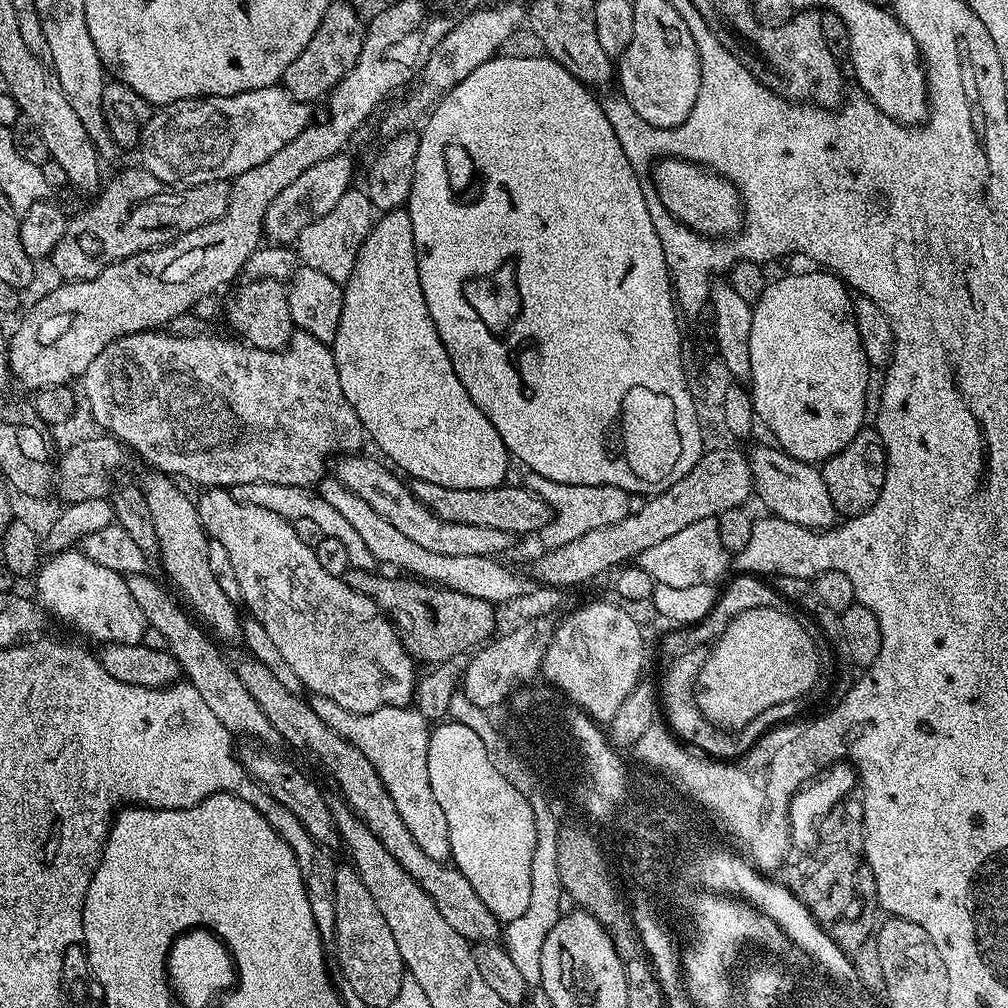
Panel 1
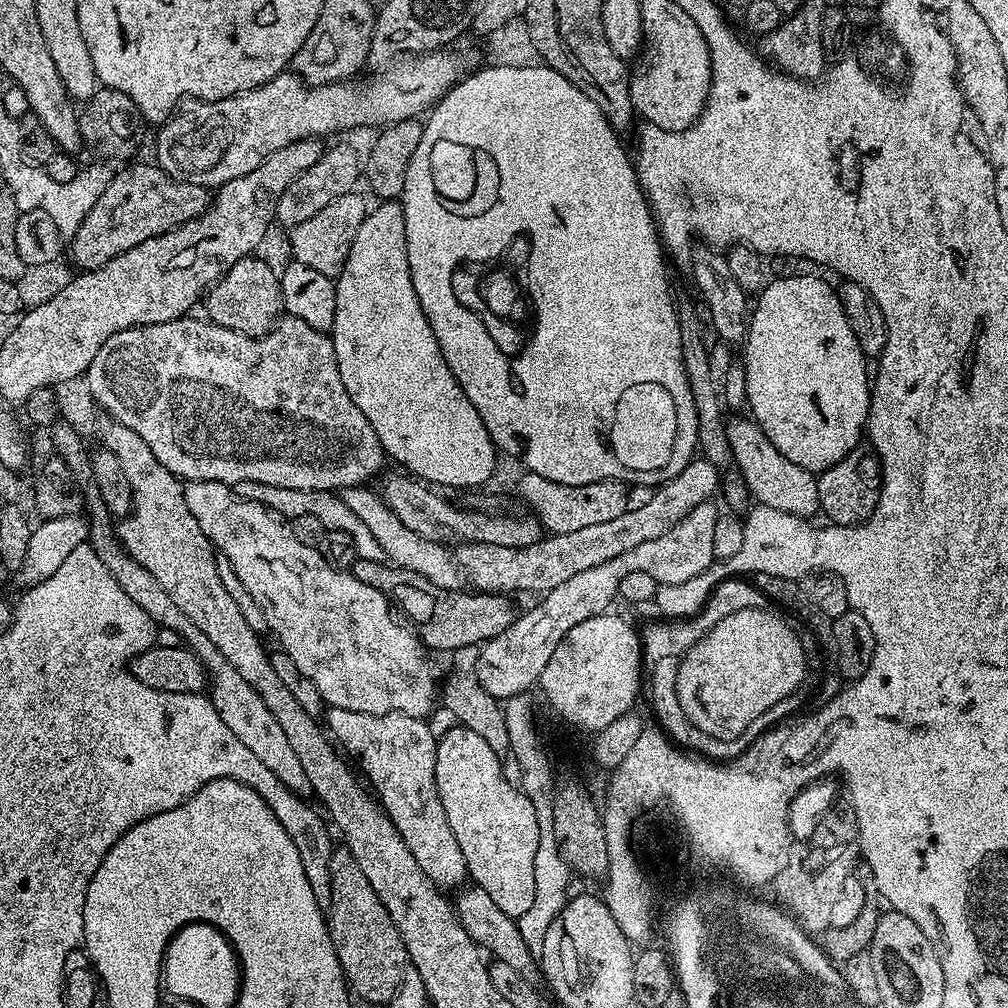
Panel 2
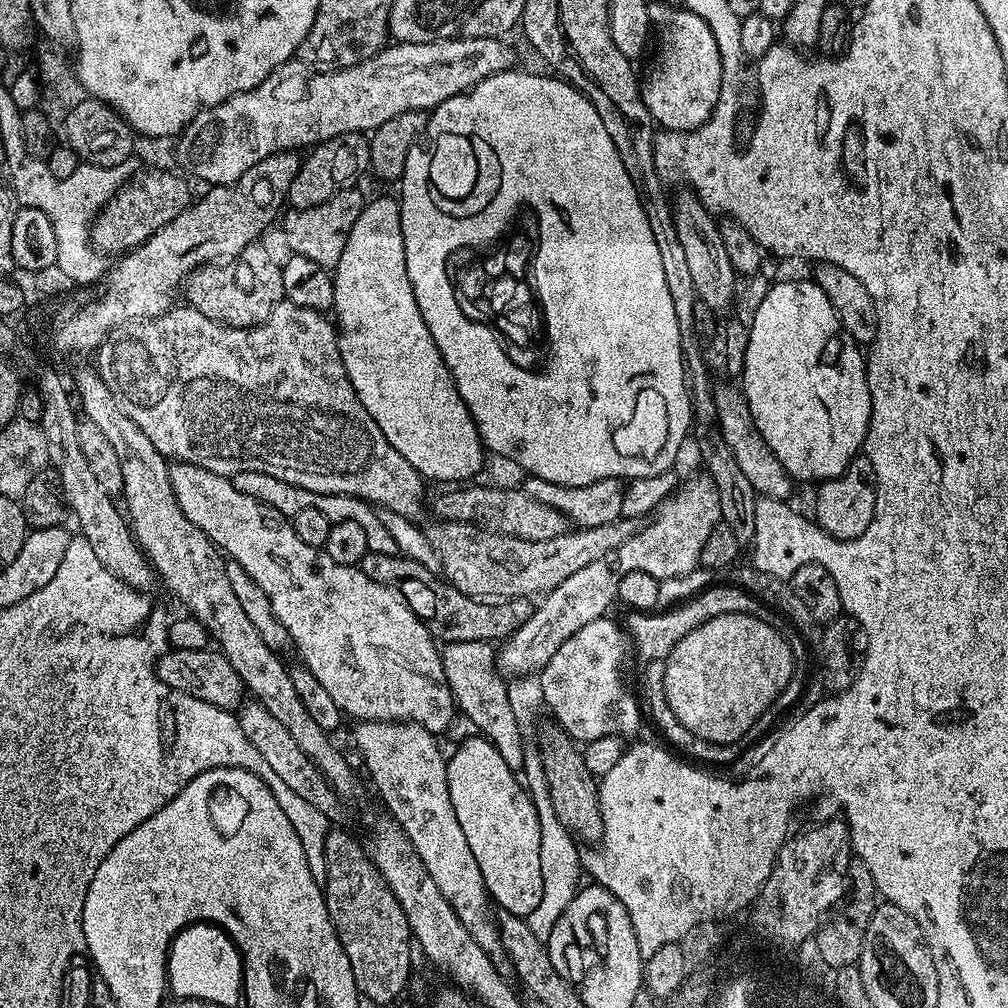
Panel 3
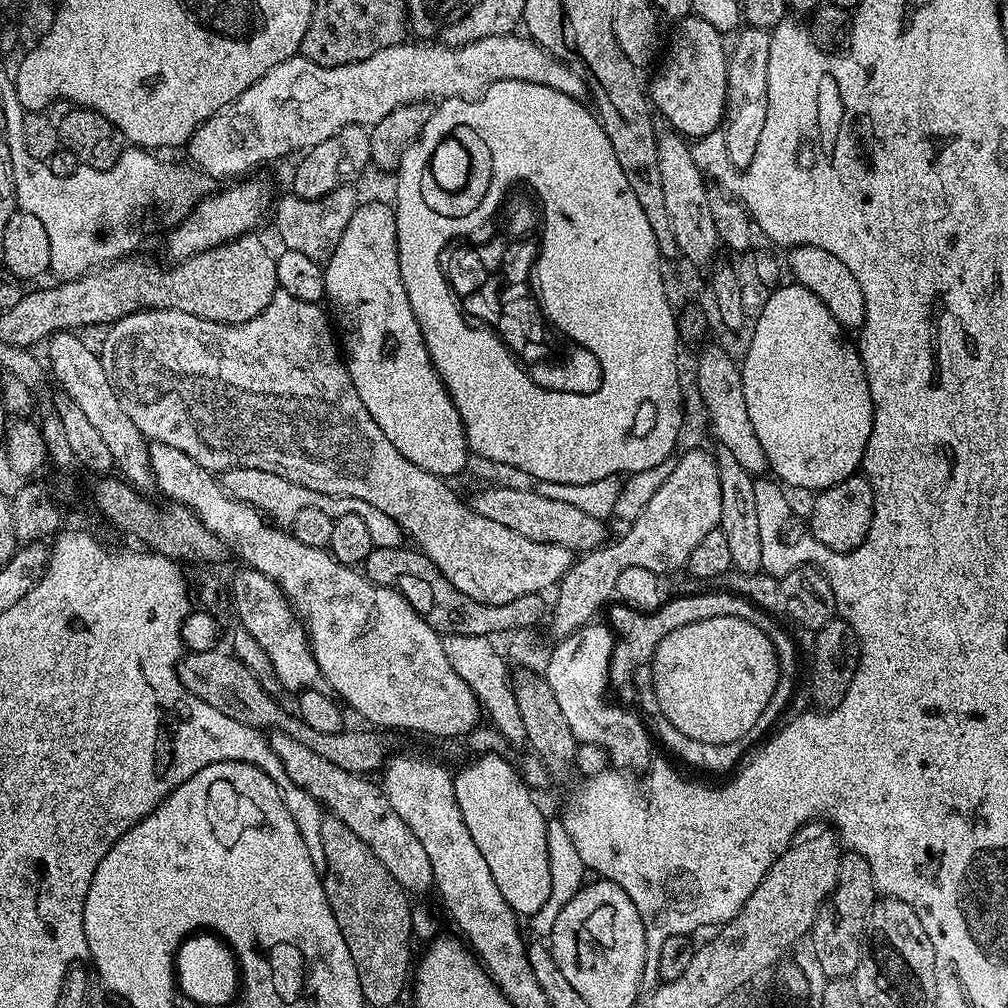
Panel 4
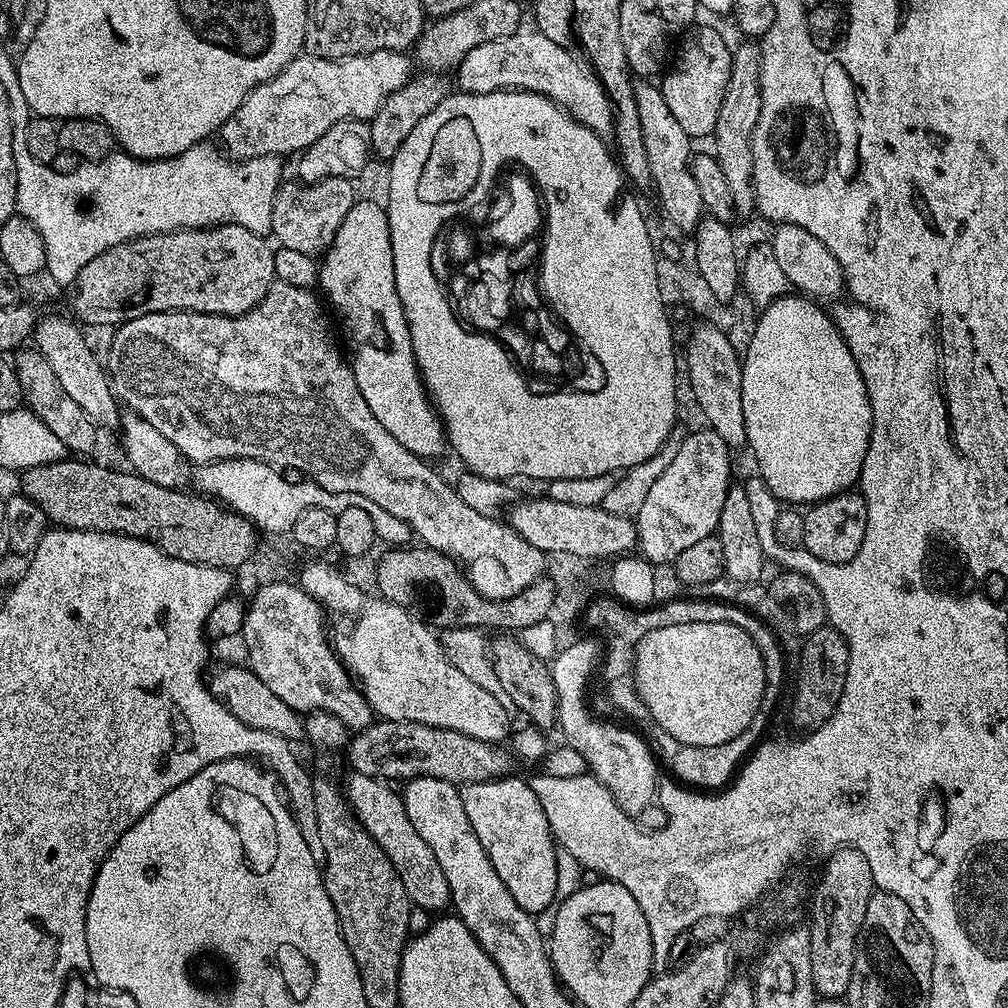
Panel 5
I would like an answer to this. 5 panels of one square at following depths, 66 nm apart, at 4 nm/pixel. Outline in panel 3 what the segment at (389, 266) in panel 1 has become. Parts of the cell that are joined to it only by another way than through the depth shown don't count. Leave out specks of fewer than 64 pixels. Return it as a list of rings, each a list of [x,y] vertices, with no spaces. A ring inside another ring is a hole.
[[[395,195],[380,196],[365,203],[358,222],[354,222],[354,230],[350,230],[350,238],[346,238],[342,258],[338,258],[331,273],[334,286],[331,311],[336,312],[334,327],[340,342],[340,357],[358,394],[358,402],[366,406],[366,414],[378,422],[378,430],[386,434],[386,442],[390,442],[425,481],[437,480],[444,484],[440,486],[471,481],[468,479],[478,475],[484,464],[486,449],[470,410],[466,410],[466,402],[462,402],[458,394],[452,371],[446,366],[438,346],[434,346],[434,338],[430,338],[430,330],[426,330],[426,322],[422,322],[422,310],[418,310],[418,302],[414,302],[414,290],[406,274],[400,202]]]

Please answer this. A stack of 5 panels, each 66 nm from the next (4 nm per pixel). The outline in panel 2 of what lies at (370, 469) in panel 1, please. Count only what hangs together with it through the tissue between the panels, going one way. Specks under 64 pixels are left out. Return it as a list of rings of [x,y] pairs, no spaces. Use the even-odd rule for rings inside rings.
[[[408,474],[399,475],[390,477],[385,482],[384,488],[382,487],[384,501],[410,530],[422,534],[422,538],[430,538],[439,544],[449,546],[463,542],[507,548],[525,548],[542,539],[542,525],[535,515],[499,516],[496,510],[477,510],[467,506],[459,508],[458,505],[451,504],[446,497],[439,496],[444,494],[425,481],[415,479]]]

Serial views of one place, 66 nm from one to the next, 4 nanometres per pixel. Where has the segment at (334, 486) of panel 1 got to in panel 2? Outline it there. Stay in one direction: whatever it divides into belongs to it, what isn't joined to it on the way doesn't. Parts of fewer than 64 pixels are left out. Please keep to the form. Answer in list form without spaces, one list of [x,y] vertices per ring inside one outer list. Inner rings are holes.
[[[368,486],[345,488],[342,495],[346,506],[350,506],[350,510],[354,510],[354,514],[358,514],[362,522],[366,522],[366,526],[370,526],[370,532],[374,534],[374,538],[378,538],[378,546],[382,546],[385,557],[397,568],[414,570],[414,574],[422,574],[422,578],[434,582],[434,586],[442,586],[442,590],[461,591],[465,587],[466,577],[462,566],[456,561],[455,551],[449,545],[439,544],[430,538],[422,538],[422,534],[410,530],[398,518],[398,514],[394,514],[394,510],[386,506],[383,495],[379,491],[371,492],[370,489]]]

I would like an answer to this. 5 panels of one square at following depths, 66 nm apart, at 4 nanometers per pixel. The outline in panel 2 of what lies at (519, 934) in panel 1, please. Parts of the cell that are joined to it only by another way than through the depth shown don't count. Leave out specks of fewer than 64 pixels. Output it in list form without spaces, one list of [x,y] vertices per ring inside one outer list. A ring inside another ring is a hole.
[[[520,692],[517,696],[503,701],[502,707],[506,722],[506,734],[510,738],[510,746],[512,747],[512,756],[518,758],[516,766],[518,773],[520,773],[518,787],[536,804],[540,826],[543,828],[543,839],[540,841],[540,852],[537,852],[536,859],[536,879],[540,891],[536,892],[536,904],[532,905],[531,911],[527,911],[516,920],[518,930],[522,934],[522,942],[526,942],[529,950],[536,954],[539,953],[542,942],[546,938],[546,930],[550,930],[550,922],[554,922],[554,918],[560,916],[560,911],[563,909],[561,901],[569,900],[569,898],[564,895],[564,884],[567,879],[565,868],[560,862],[559,856],[556,856],[555,841],[552,840],[552,813],[548,800],[551,779],[543,750],[538,747],[537,737],[533,735],[534,731],[538,729],[538,722],[536,722],[536,712],[532,709],[530,697],[528,692]]]

